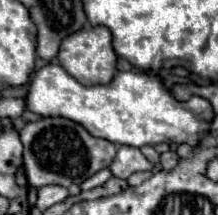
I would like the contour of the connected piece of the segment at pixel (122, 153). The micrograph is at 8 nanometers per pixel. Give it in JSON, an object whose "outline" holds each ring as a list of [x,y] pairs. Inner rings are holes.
{"outline":[[[121,145],[117,151],[117,157],[111,163],[111,173],[119,179],[127,179],[129,175],[137,173],[137,171],[149,171],[153,169],[153,165],[143,157],[143,153],[137,147],[127,147]]]}

